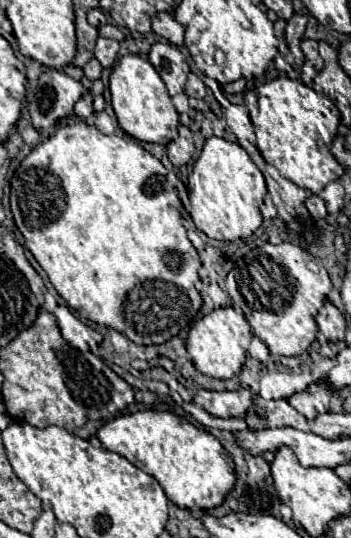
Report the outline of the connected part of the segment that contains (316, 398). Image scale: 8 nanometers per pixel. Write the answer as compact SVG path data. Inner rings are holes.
M317 380L313 384L307 386L307 390L293 394L289 398L289 404L301 412L307 418L315 418L317 414L329 412L329 398L335 394L335 390L325 382L325 380Z

